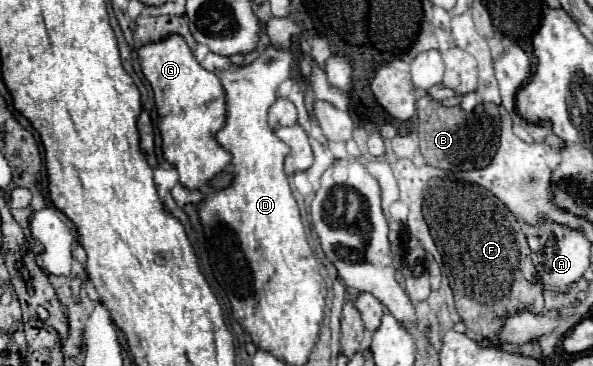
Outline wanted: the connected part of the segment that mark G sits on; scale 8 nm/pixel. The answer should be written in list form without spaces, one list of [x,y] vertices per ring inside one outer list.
[[[169,34],[159,42],[141,46],[139,64],[153,88],[165,160],[177,168],[183,186],[199,188],[207,184],[231,162],[231,154],[215,140],[215,132],[225,124],[225,92],[221,80],[195,60],[185,38],[179,34]]]

